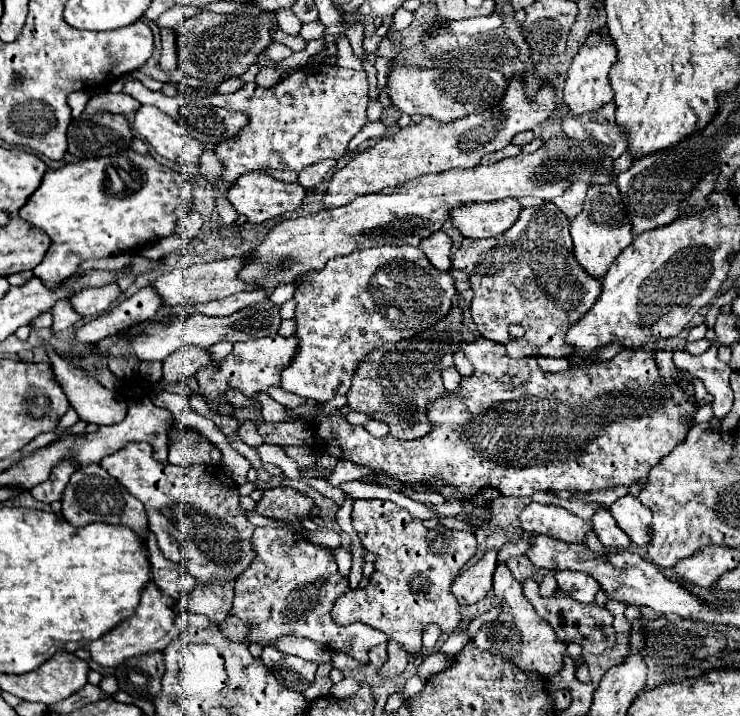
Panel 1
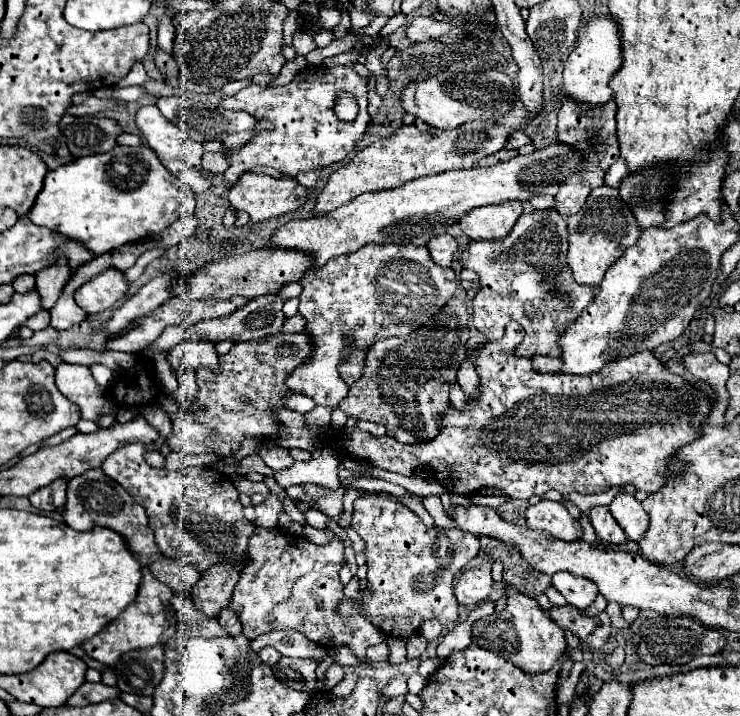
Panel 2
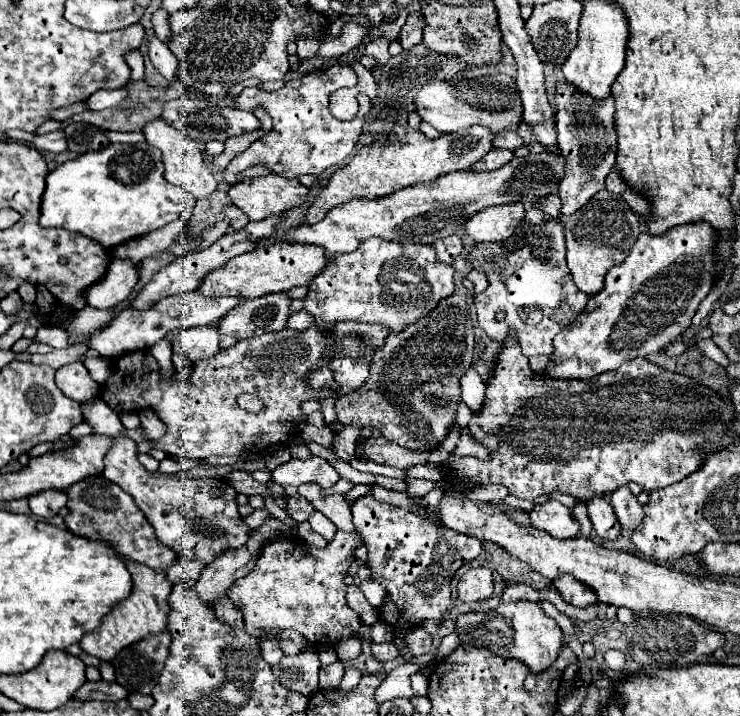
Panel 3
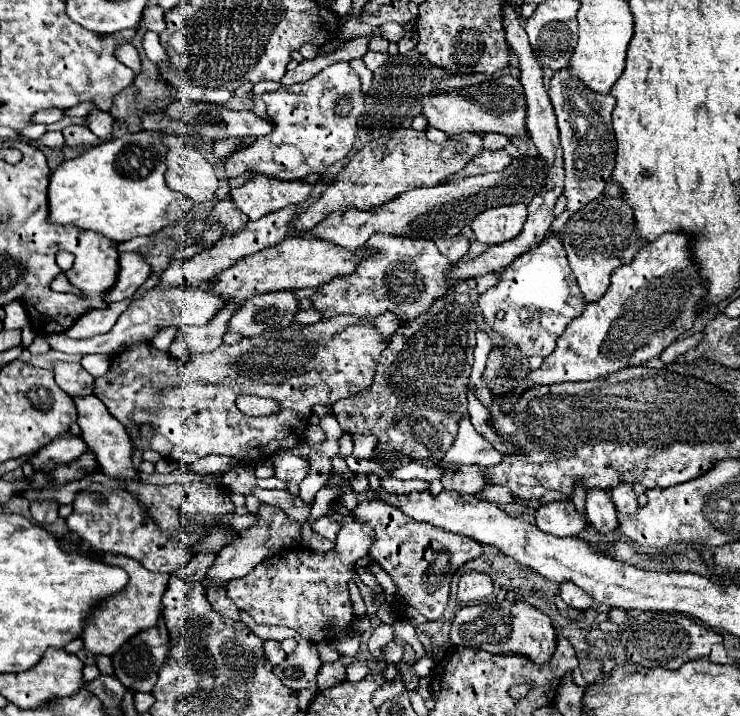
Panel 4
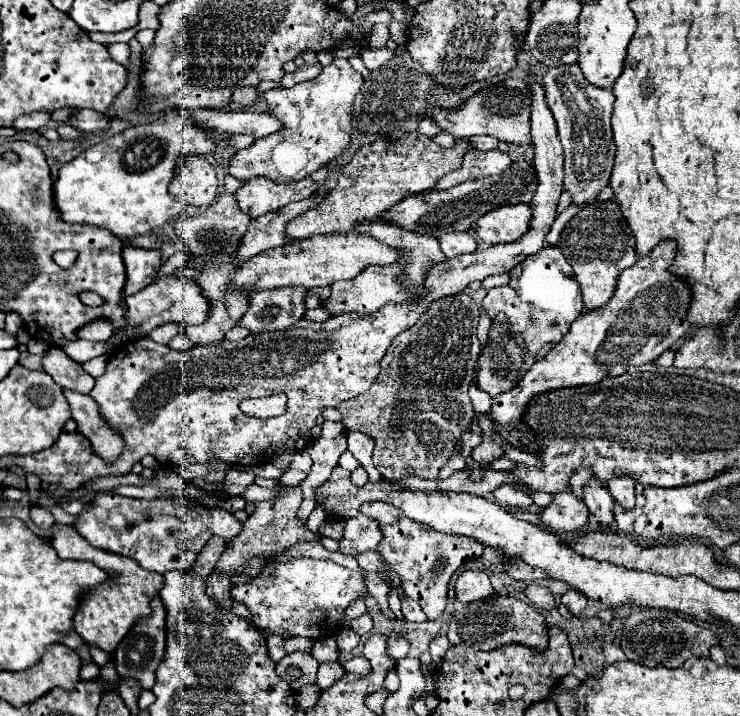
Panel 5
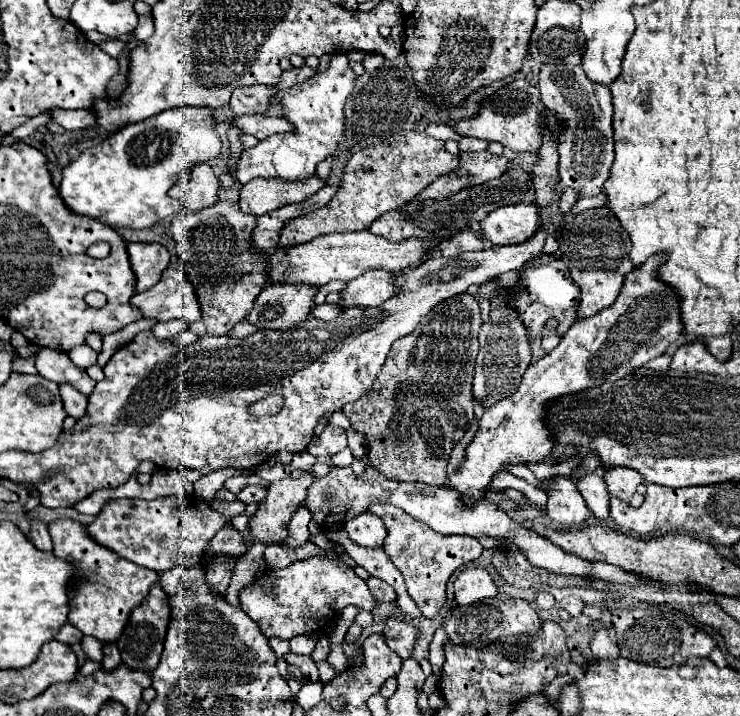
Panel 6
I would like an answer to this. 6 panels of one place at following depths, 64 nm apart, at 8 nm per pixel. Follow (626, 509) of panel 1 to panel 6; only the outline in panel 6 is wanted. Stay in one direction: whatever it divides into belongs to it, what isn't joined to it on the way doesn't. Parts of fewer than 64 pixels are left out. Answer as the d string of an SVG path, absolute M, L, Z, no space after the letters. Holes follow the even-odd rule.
M608 468L608 472L604 472L604 482L610 494L628 502L634 496L638 484L642 484L644 480L632 468Z

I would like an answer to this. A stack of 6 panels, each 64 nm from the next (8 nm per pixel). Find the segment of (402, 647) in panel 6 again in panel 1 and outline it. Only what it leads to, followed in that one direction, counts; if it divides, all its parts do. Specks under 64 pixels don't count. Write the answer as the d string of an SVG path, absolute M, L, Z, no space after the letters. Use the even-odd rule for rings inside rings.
M378 644L376 648L372 648L368 656L370 656L370 666L382 668L382 664L386 662L386 644Z

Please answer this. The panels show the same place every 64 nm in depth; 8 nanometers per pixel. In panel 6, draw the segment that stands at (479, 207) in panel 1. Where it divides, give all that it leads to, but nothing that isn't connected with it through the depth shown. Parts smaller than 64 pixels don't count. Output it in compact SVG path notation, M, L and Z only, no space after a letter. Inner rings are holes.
M514 204L502 206L490 212L486 220L480 222L480 234L498 246L522 244L540 230L540 214L534 204Z

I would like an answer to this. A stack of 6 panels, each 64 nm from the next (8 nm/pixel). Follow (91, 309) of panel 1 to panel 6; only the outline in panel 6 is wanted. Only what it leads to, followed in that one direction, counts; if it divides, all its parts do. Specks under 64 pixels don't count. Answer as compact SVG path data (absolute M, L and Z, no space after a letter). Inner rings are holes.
M130 242L128 254L130 254L132 270L138 280L136 282L138 292L152 288L170 264L168 250L158 242L148 242L148 244L146 242Z

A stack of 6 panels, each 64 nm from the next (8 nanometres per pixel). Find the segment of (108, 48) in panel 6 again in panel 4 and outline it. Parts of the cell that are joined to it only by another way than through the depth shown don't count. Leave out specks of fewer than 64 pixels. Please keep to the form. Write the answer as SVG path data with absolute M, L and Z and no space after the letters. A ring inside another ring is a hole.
M124 44L124 46L116 48L116 58L138 74L138 70L140 70L140 58L138 58L138 52L136 52L136 48L132 44Z

